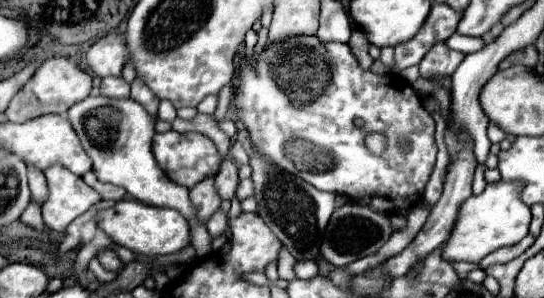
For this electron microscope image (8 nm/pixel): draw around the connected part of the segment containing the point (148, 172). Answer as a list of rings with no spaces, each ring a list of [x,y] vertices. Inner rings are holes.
[[[87,96],[85,100],[71,106],[71,110],[67,112],[67,118],[69,118],[69,114],[71,114],[71,126],[77,132],[77,136],[81,138],[83,150],[93,160],[93,172],[101,182],[109,182],[109,184],[125,188],[139,202],[179,210],[193,226],[191,244],[195,248],[197,258],[205,258],[207,254],[211,254],[209,232],[203,226],[193,224],[195,216],[193,216],[193,206],[189,204],[189,190],[181,188],[179,184],[173,184],[165,176],[165,172],[161,172],[161,168],[157,166],[157,162],[153,158],[151,142],[155,136],[157,118],[151,118],[147,114],[147,110],[131,98],[109,100],[103,96]]]

